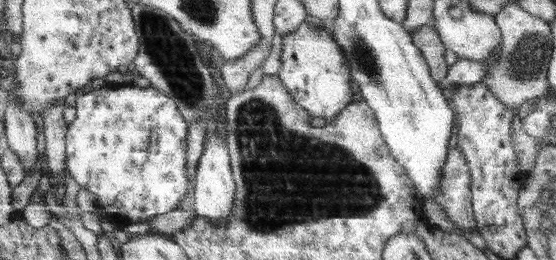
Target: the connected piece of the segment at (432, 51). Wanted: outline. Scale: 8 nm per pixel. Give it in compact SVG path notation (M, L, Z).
M433 24L414 30L413 41L422 51L422 56L427 60L434 80L440 84L449 74L446 64L446 47Z

